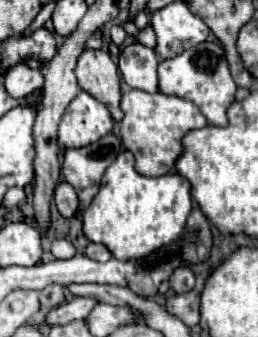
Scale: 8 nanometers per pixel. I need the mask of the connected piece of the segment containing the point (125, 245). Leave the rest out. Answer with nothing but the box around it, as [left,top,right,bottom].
[82,150,192,258]

